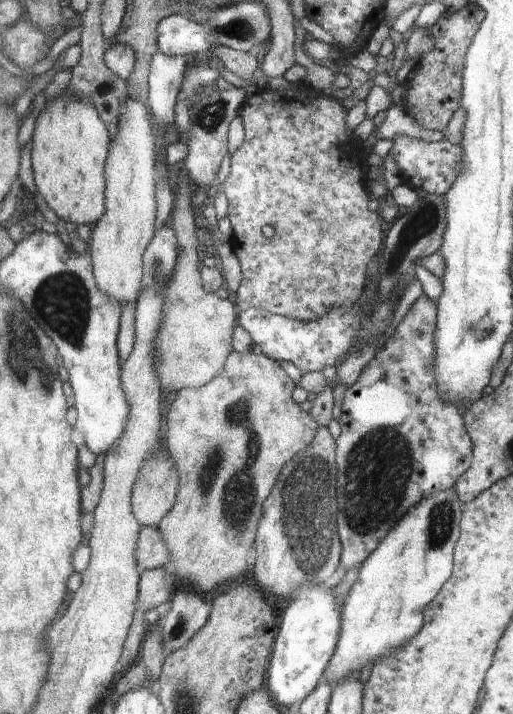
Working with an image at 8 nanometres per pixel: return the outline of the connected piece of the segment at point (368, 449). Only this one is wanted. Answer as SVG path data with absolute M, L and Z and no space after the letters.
M422 295L408 308L384 348L378 350L358 380L344 392L339 420L341 434L336 438L338 534L344 545L341 577L373 554L406 511L434 490L453 487L472 462L473 441L465 422L455 402L442 398L434 378L434 328L437 328L437 304Z

